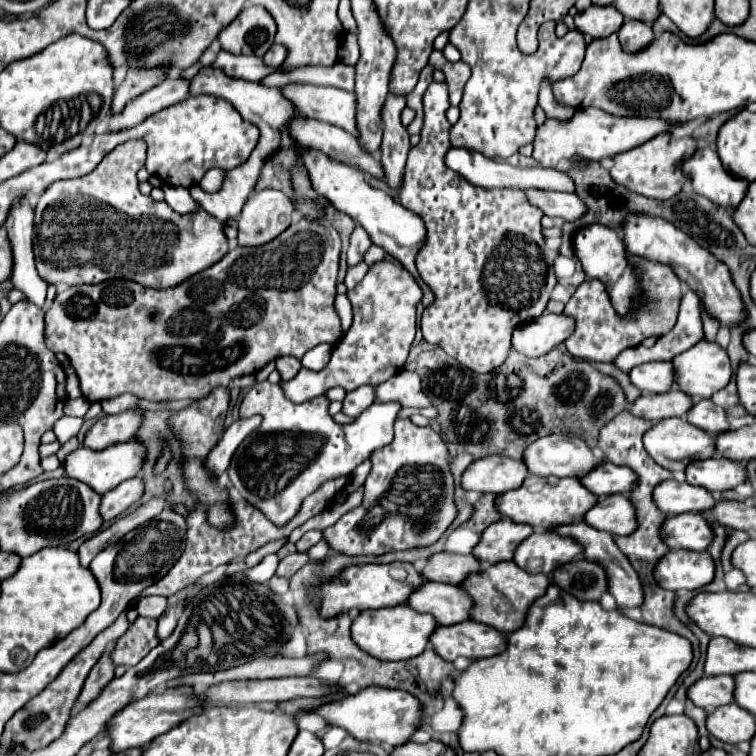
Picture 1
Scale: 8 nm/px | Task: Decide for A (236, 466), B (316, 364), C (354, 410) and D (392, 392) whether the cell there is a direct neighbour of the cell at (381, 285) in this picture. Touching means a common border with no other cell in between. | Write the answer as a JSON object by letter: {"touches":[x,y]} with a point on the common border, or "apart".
{"A":{"touches":[298,402]},"B":{"touches":[325,365]},"C":{"touches":[360,386]},"D":{"touches":[390,376]}}

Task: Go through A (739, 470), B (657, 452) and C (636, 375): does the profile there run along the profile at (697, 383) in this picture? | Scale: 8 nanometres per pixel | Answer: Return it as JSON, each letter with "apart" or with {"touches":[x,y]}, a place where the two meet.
{"A":"apart","B":"apart","C":{"touches":[675,371]}}

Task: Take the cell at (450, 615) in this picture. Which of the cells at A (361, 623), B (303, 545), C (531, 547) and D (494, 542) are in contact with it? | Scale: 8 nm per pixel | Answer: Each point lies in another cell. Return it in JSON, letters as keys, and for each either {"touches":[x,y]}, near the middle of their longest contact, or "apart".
{"A":{"touches":[423,612]},"B":"apart","C":"apart","D":"apart"}

